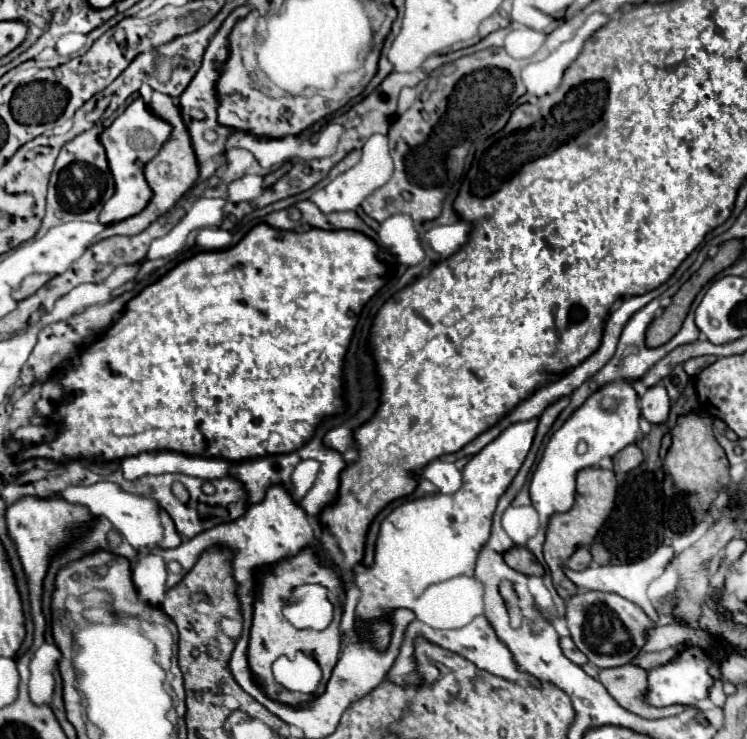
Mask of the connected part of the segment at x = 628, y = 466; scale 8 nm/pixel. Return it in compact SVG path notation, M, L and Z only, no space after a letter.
M630 444L614 456L614 472L616 474L630 472L630 470L638 468L640 462L642 462L642 450L636 444Z

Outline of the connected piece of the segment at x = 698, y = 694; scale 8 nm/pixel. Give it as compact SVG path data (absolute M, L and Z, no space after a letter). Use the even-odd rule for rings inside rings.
M688 648L688 650L682 650L668 664L650 670L646 702L652 706L672 706L672 704L696 706L698 700L708 698L708 688L712 684L712 676L708 674L708 658L712 656L714 654L706 654L700 648Z

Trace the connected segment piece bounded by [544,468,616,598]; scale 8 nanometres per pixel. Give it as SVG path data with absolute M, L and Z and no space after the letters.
M586 468L586 470L578 472L578 490L576 490L574 506L568 512L554 514L550 518L550 524L548 524L548 530L546 530L546 542L544 542L544 558L546 558L546 564L550 566L554 586L556 586L558 594L562 598L574 596L578 592L578 586L572 584L564 576L564 572L560 570L562 558L570 558L576 548L592 544L600 526L608 518L608 514L614 506L614 500L616 500L616 476L614 476L614 472L612 470L600 470L600 468L598 470Z

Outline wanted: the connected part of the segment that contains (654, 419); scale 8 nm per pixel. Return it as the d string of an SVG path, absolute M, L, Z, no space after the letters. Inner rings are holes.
M652 386L652 390L646 390L646 394L640 398L640 414L650 424L662 424L668 418L668 412L670 400L664 386Z

